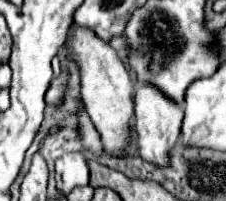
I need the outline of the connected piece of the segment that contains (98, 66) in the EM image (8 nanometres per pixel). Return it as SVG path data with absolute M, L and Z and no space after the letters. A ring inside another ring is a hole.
M71 26L65 46L63 46L65 54L69 54L69 58L73 58L79 68L81 68L81 96L85 102L85 110L91 116L97 132L101 134L101 142L103 148L107 150L107 154L121 154L121 150L127 146L127 138L129 138L129 122L133 116L133 80L129 76L127 70L123 70L125 66L121 64L117 52L107 46L105 42L101 42L101 38L97 38L91 30L83 30L79 26Z

